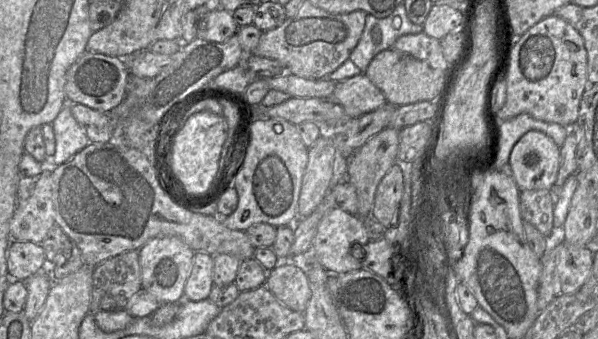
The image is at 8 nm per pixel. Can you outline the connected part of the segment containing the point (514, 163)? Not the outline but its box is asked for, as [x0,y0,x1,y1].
[508,131,560,190]

